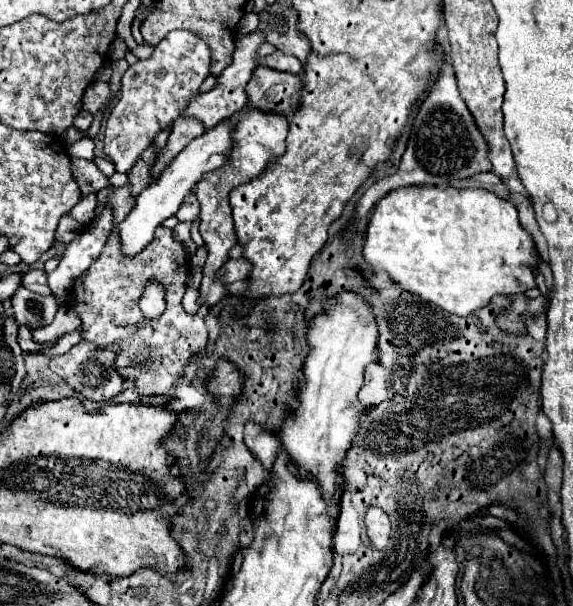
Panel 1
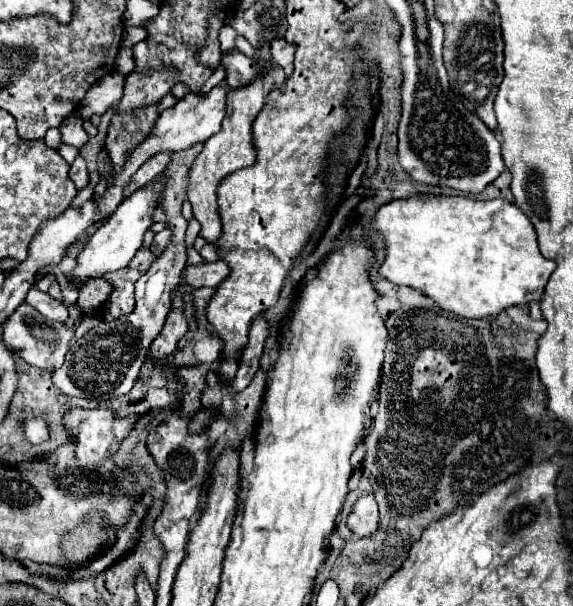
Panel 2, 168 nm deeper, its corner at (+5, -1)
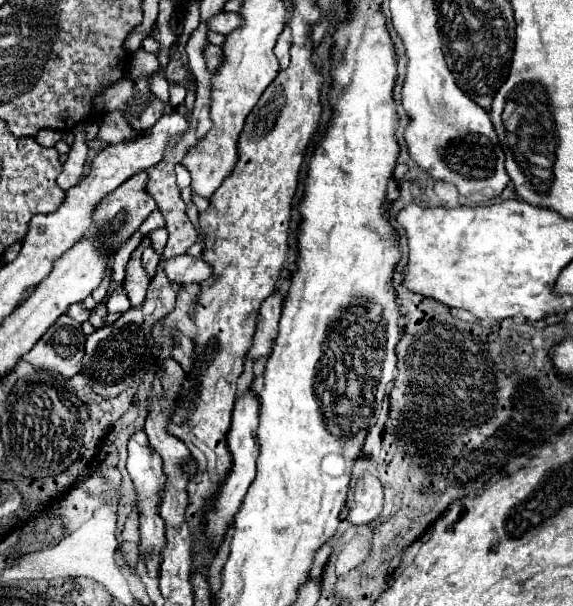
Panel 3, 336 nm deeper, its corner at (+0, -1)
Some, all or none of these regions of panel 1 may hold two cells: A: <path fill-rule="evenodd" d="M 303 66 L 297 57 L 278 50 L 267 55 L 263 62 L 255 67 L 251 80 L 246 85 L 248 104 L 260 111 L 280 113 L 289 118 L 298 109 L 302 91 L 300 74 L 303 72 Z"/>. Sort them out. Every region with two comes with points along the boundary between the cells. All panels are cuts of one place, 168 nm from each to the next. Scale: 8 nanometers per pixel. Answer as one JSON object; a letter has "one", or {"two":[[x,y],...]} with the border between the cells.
{"A":{"two":[[262,62],[277,70],[299,74]]}}

